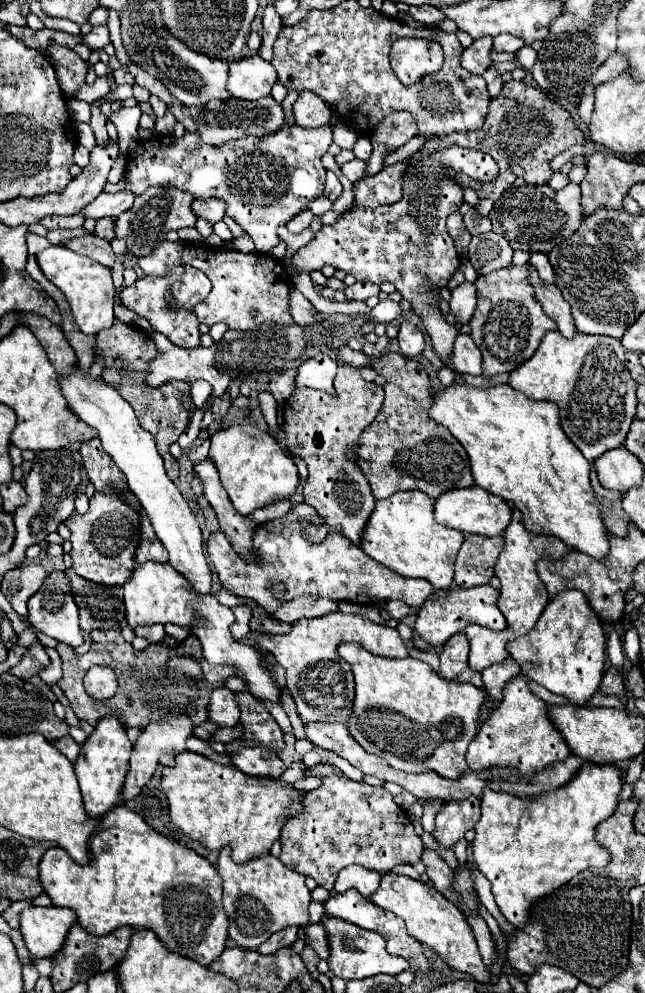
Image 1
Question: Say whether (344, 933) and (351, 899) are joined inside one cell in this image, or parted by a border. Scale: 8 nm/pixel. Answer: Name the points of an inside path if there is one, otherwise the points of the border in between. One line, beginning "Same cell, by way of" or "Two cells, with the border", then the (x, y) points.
Two cells, with the border (325, 915), (333, 917), (333, 919), (345, 920), (350, 924), (355, 924), (357, 927), (366, 930), (373, 930), (374, 932), (382, 934), (384, 938)

